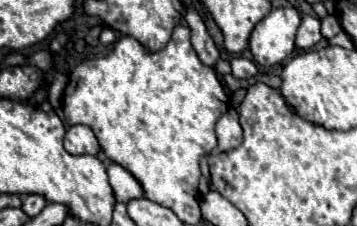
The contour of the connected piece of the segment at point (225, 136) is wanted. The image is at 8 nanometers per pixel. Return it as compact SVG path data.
M230 108L216 122L216 136L218 136L218 150L220 152L234 150L234 148L240 146L240 142L242 142L242 128L240 128L240 122L238 122L238 112L234 108Z

